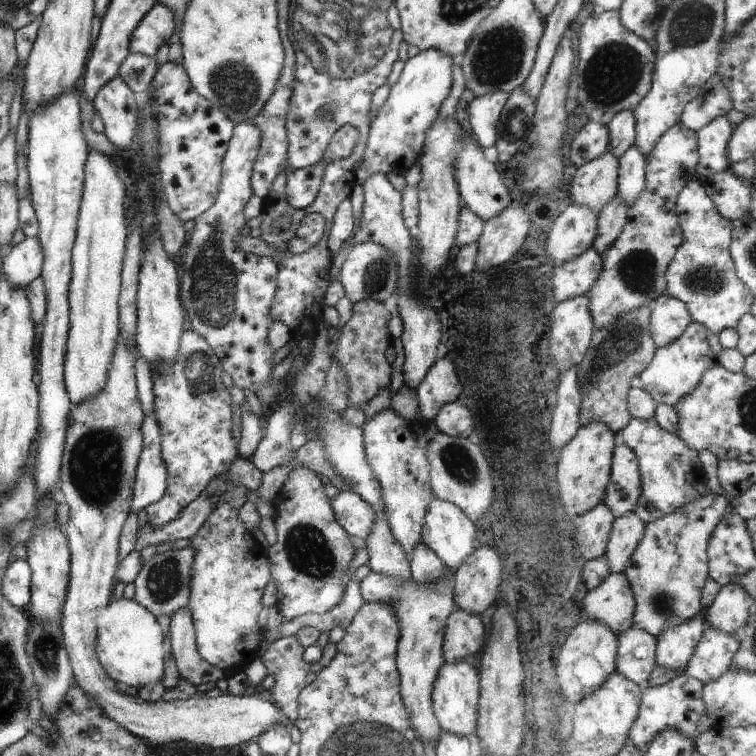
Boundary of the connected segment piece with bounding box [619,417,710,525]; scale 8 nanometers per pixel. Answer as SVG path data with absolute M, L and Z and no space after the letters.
M632 417L621 432L619 442L631 448L637 456L643 494L636 501L635 513L645 525L710 493L699 452L688 448L678 435L658 426L653 418L640 420Z

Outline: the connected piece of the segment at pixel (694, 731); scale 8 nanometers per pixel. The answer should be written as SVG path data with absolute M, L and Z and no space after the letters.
M685 672L663 682L662 684L650 684L641 693L638 718L628 731L627 738L644 754L656 735L666 729L676 729L686 738L696 740L701 732L697 729L698 721L705 715L707 710L702 698L704 685Z

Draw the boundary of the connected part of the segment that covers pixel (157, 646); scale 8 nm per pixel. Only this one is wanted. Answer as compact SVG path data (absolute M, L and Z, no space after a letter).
M136 599L110 600L97 610L95 649L104 670L115 682L137 688L162 682L165 675L164 636L157 618Z

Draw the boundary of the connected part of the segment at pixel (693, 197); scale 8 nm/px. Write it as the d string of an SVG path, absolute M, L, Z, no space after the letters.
M694 179L680 191L677 198L676 214L680 228L682 229L683 241L678 247L666 273L666 294L681 300L690 313L691 320L702 324L708 333L719 335L726 328L736 328L739 320L751 309L755 297L750 289L738 278L731 254L731 238L733 224L731 220L724 218L708 198L703 182Z

